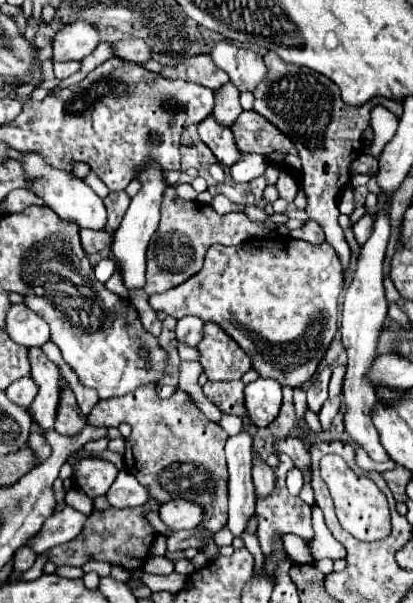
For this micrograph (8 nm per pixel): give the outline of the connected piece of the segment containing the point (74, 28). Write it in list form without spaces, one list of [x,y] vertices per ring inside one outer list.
[[[76,20],[64,26],[54,36],[54,56],[52,60],[82,60],[92,54],[100,44],[100,32],[94,24],[86,20]]]

